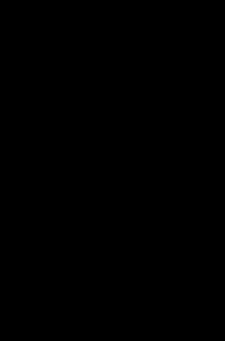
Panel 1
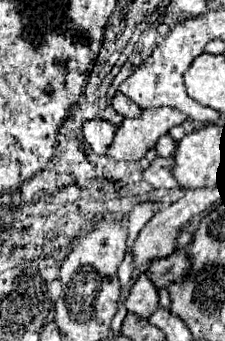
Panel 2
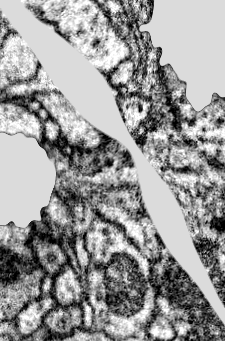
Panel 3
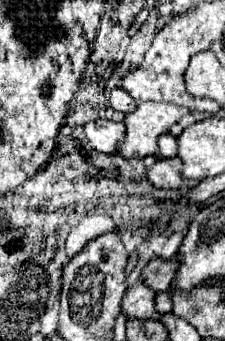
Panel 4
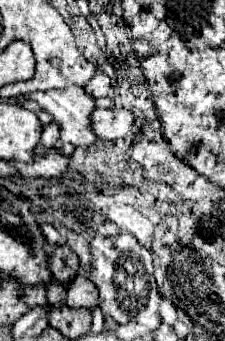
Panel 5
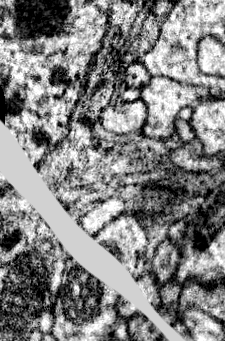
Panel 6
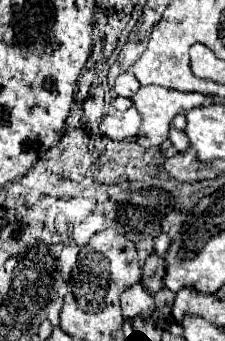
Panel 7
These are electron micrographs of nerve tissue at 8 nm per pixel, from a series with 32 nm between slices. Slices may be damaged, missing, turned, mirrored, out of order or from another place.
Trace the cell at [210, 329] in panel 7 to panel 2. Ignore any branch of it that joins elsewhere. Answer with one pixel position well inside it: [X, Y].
[176, 334]

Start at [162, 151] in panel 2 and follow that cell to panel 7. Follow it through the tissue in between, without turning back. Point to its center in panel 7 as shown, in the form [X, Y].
[177, 138]

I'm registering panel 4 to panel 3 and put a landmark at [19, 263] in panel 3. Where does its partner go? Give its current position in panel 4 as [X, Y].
[197, 280]

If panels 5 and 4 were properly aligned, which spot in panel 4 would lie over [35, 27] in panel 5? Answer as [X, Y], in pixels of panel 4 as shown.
[186, 41]

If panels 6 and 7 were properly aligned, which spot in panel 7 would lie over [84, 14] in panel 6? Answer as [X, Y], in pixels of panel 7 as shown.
[72, 24]

